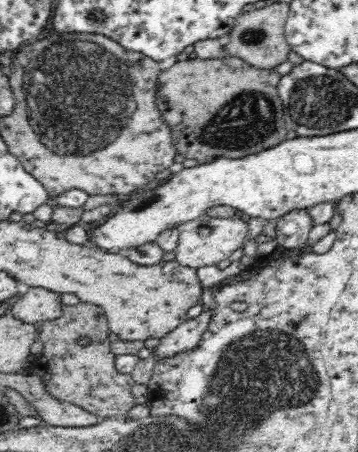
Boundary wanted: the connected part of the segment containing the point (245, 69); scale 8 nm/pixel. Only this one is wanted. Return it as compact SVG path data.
M221 55L211 59L196 57L176 61L173 66L161 71L157 82L156 104L162 119L171 128L174 147L185 158L194 158L198 164L215 158L242 158L256 154L286 140L283 106L277 86L281 75L274 68L256 68L240 57Z

